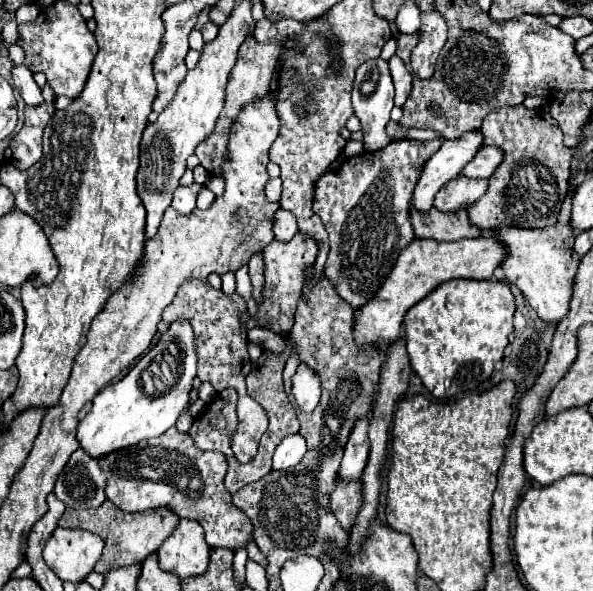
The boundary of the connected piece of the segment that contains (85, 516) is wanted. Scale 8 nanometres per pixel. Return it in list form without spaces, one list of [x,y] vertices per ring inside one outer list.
[[[104,501],[98,509],[72,509],[66,507],[64,515],[60,517],[60,527],[78,527],[90,533],[96,533],[104,539],[104,555],[96,563],[94,571],[108,573],[112,569],[132,565],[136,561],[144,561],[150,553],[158,551],[164,539],[172,535],[172,531],[178,527],[180,517],[170,507],[158,507],[156,511],[144,511],[144,513],[126,513],[118,509],[112,501]]]

